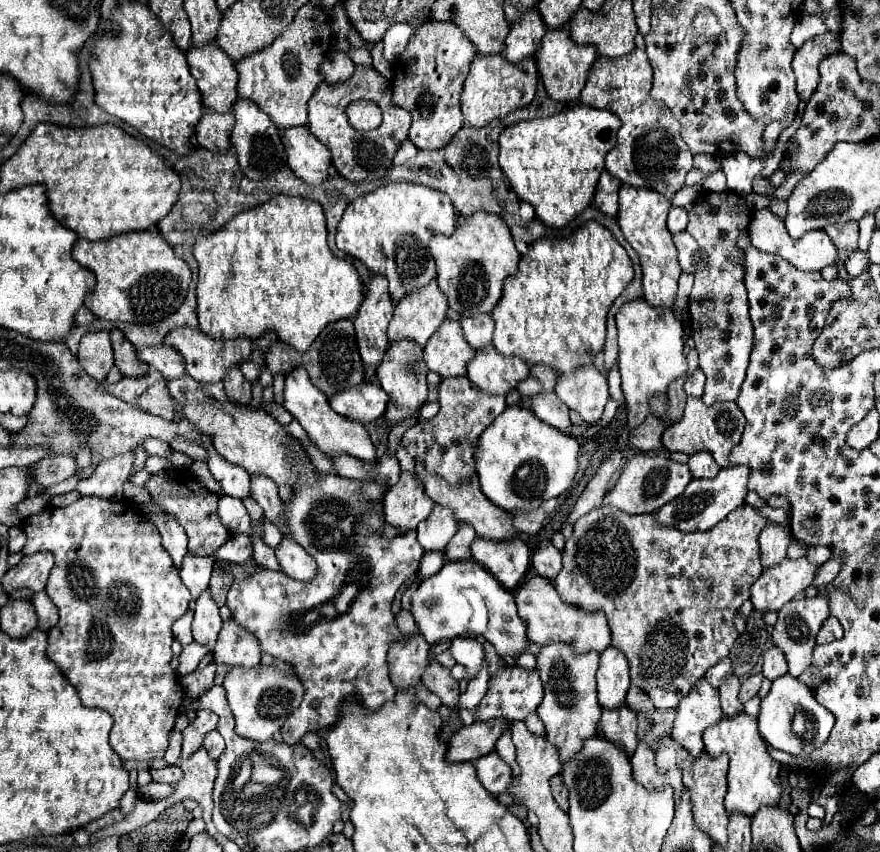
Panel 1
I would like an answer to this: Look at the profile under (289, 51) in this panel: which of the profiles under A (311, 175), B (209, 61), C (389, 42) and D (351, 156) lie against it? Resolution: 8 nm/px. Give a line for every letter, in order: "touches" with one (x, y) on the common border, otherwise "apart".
A: touches (293, 126)
B: touches (237, 80)
C: apart
D: touches (308, 101)

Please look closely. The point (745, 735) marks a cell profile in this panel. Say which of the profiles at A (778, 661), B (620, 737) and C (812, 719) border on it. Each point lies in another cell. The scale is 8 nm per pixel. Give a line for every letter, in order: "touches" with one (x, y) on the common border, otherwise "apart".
A: apart
B: apart
C: touches (759, 732)

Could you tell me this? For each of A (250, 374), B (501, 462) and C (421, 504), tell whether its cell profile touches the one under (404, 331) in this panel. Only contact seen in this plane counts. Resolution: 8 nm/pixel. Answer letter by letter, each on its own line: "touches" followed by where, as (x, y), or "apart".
A: apart
B: apart
C: apart

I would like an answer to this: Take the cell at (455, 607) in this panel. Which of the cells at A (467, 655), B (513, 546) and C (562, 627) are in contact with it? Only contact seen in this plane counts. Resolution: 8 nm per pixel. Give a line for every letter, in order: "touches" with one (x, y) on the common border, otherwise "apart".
A: touches (463, 635)
B: touches (491, 575)
C: touches (521, 616)

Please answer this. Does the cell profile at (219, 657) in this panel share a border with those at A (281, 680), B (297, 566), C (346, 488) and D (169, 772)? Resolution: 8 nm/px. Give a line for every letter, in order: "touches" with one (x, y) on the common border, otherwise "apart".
A: touches (245, 668)
B: apart
C: touches (248, 632)
D: apart

